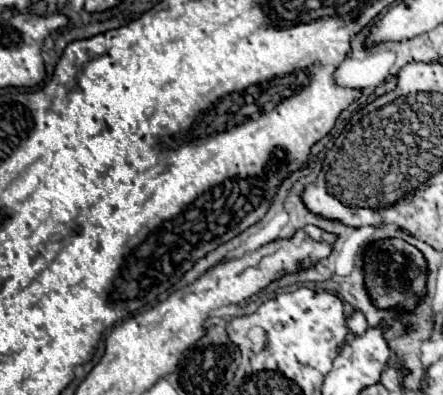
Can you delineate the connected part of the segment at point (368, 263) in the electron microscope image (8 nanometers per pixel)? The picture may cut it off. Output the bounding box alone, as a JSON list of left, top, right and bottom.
[363,238,427,314]

